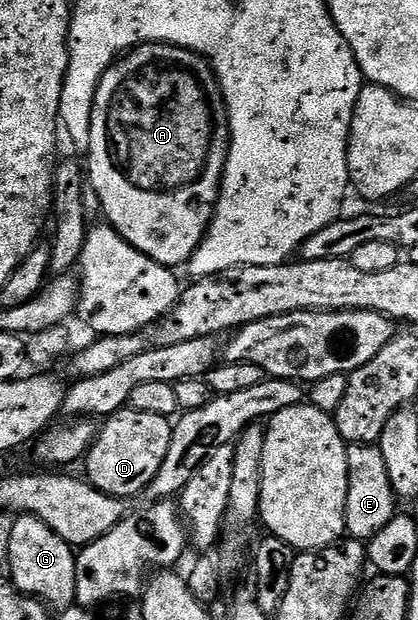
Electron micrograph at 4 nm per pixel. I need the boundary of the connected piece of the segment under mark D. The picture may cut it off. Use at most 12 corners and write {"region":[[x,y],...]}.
{"region":[[127,406],[99,425],[88,483],[111,496],[147,489],[173,421]]}

